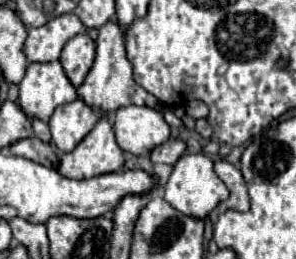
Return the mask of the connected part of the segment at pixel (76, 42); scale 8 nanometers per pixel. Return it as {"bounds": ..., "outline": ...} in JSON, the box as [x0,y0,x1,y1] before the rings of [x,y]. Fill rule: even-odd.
{"bounds":[61,32,95,88],"outline":[[[85,32],[77,34],[65,44],[61,52],[61,64],[75,88],[83,84],[87,72],[93,66],[93,60],[95,60],[95,42],[91,40],[89,34]]]}

